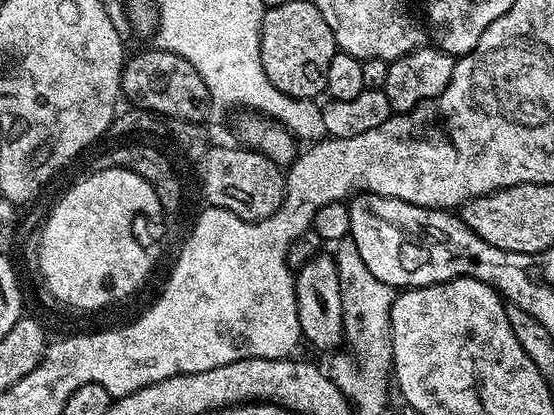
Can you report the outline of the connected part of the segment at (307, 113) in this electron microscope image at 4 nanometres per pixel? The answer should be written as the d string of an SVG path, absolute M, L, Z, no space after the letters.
M261 53L257 55L257 60L221 60L221 64L196 64L195 70L208 88L209 120L212 123L221 121L234 107L241 107L241 110L254 111L274 120L288 129L298 141L305 140L304 143L310 144L327 138L320 103L314 99L293 99L276 89L263 70Z

